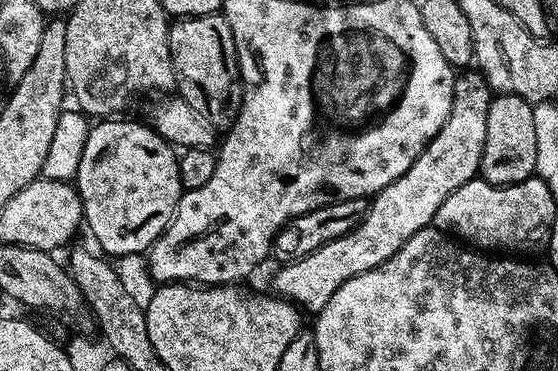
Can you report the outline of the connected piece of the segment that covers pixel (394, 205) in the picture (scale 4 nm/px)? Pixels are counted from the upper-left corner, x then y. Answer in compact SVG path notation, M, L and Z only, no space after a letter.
M466 70L455 79L454 93L452 94L452 110L448 114L448 118L444 122L444 126L440 126L440 130L428 142L428 146L424 146L422 153L416 158L416 162L412 162L412 166L408 170L404 170L404 174L400 174L400 178L396 178L388 186L384 186L379 192L375 192L369 201L367 210L362 216L361 222L352 229L348 234L344 234L340 238L336 238L332 242L328 242L324 246L320 246L316 250L312 250L312 254L308 254L299 260L292 260L281 265L282 269L274 276L274 288L279 297L283 300L289 300L291 304L299 309L307 308L310 314L317 314L321 308L328 306L328 298L332 298L332 294L336 294L336 290L340 290L340 286L344 286L344 282L348 282L348 278L356 278L356 274L364 274L368 270L372 270L376 266L380 266L384 262L388 262L388 258L392 258L392 254L396 254L396 250L400 250L400 246L404 246L404 242L408 242L408 238L412 238L412 234L416 234L422 228L428 228L433 225L436 210L440 210L440 202L444 202L444 198L448 198L448 194L452 194L452 190L460 190L460 186L464 186L464 182L475 179L479 175L482 167L482 155L484 154L484 138L488 134L488 106L492 99L492 89L487 82L486 77L478 70Z

